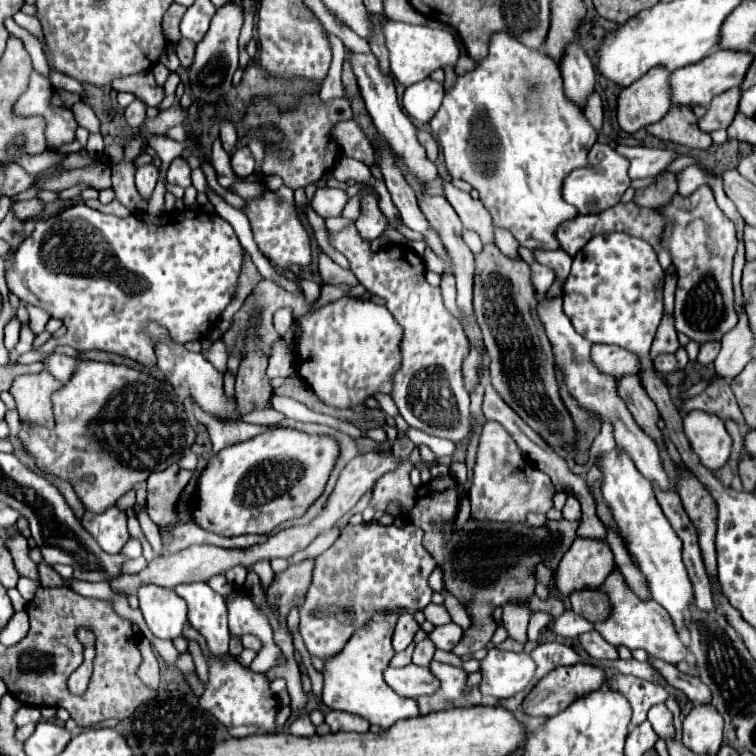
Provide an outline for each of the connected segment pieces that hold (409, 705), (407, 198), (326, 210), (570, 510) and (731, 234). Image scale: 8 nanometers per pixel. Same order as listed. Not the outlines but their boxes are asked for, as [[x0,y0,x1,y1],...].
[[323,614,419,730],[377,152,455,276],[311,188,349,218],[561,496,581,520],[659,186,737,342]]

